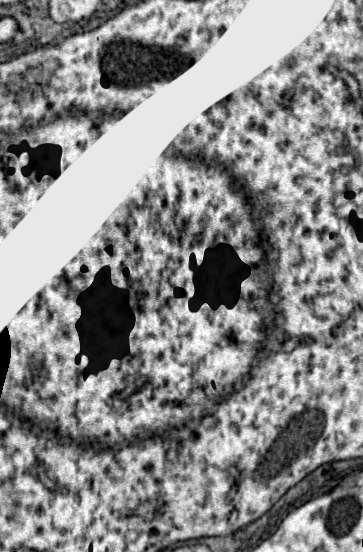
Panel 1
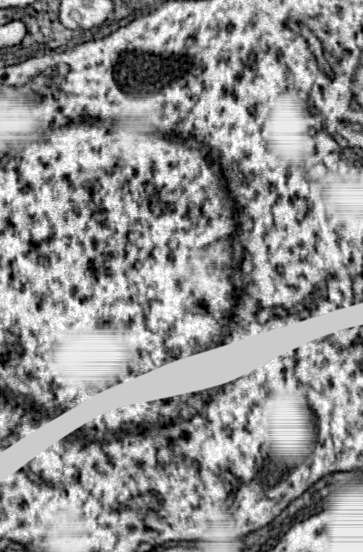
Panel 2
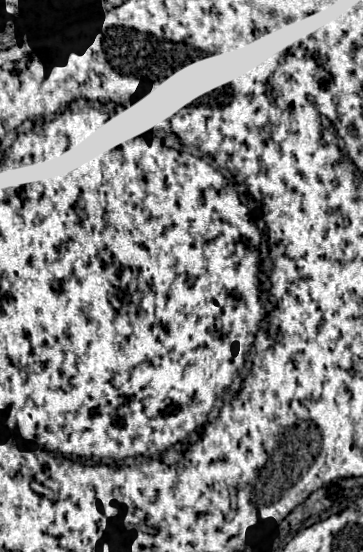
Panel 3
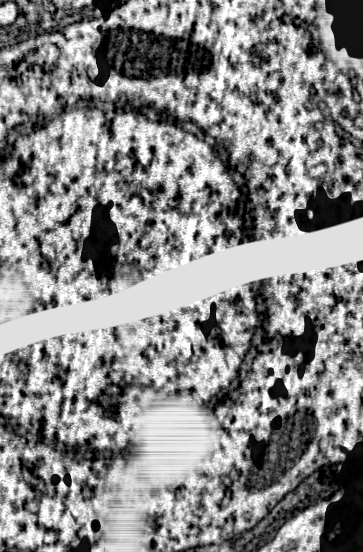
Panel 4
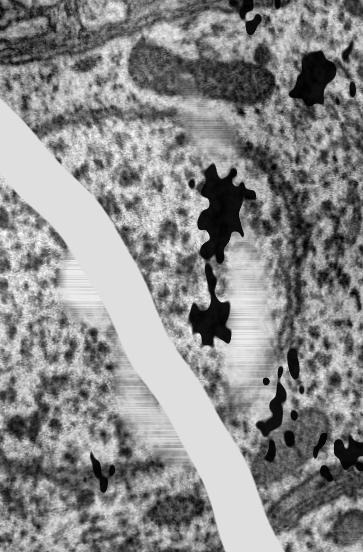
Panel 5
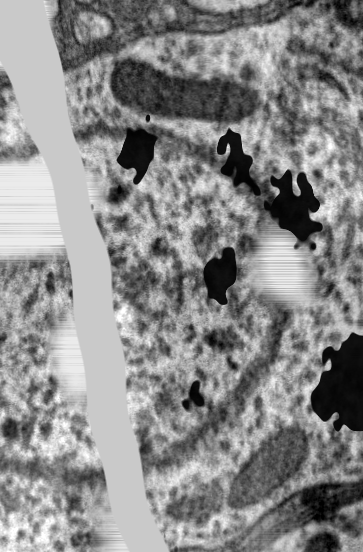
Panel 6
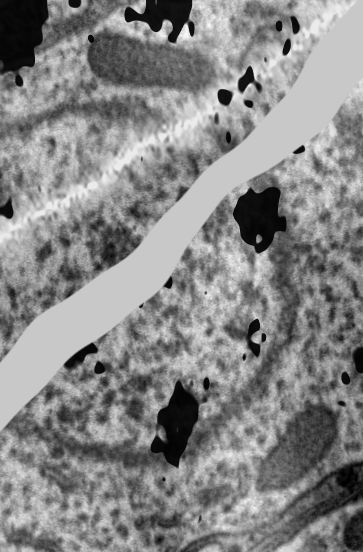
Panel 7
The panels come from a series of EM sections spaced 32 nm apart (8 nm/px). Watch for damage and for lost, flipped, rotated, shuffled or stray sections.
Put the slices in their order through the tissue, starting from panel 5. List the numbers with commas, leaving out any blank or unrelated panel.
5, 6, 7, 3, 4, 1, 2

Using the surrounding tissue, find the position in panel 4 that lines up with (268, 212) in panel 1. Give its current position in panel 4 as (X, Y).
(245, 180)

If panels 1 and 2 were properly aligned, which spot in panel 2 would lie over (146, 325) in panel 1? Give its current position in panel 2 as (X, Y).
(113, 289)

